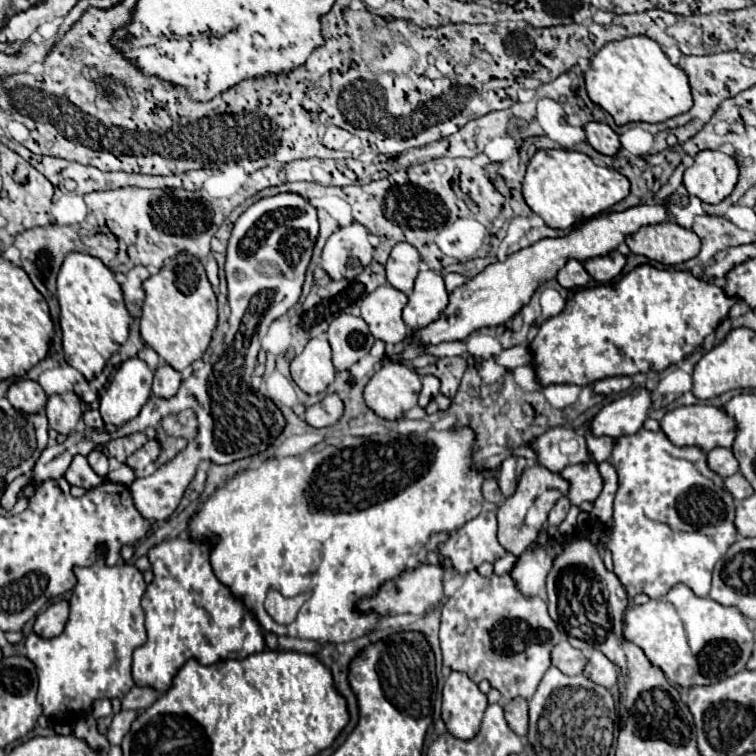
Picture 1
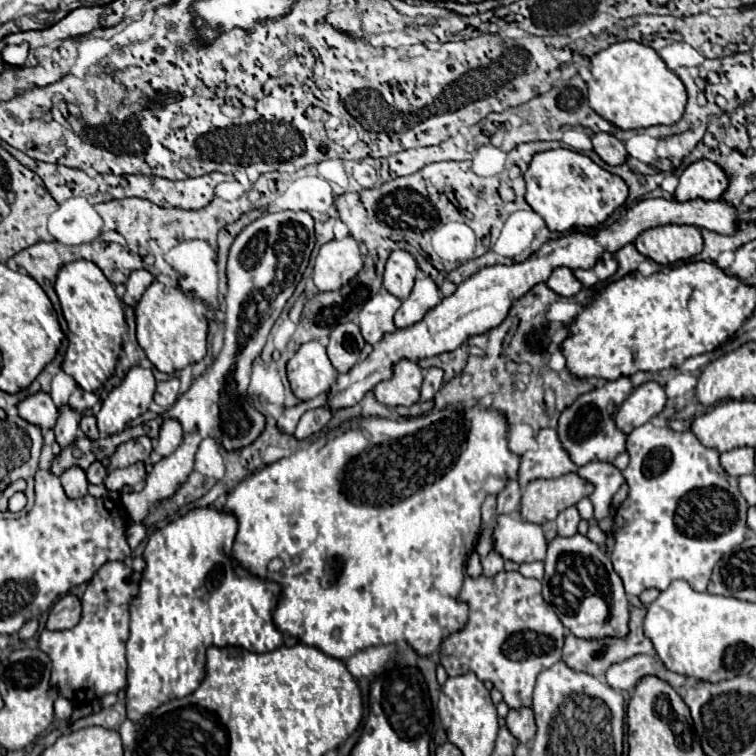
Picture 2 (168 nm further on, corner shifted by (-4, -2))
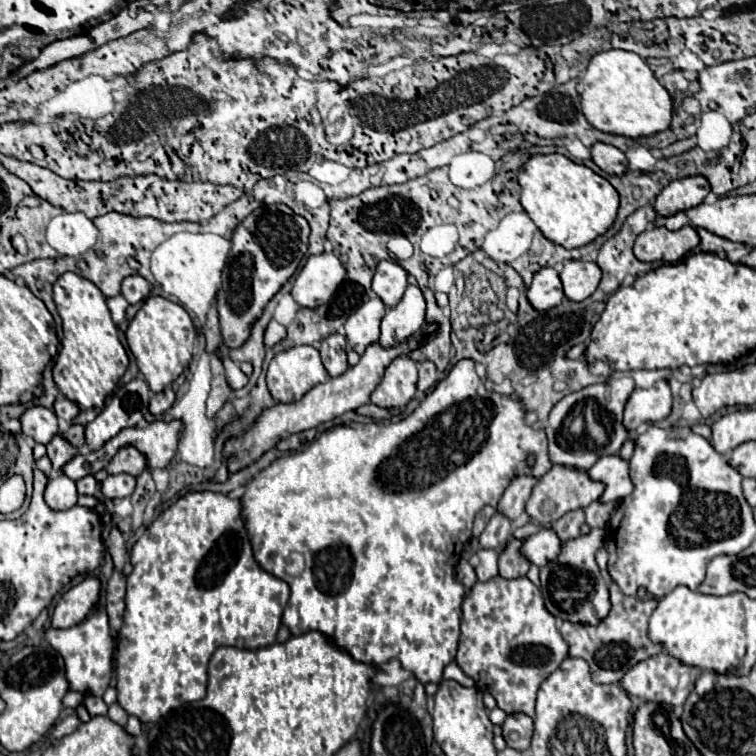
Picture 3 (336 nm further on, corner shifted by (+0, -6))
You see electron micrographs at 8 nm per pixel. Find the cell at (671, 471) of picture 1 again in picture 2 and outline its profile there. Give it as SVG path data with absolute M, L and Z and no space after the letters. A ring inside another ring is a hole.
M651 422L635 428L627 436L629 466L623 470L629 494L615 512L613 536L613 568L625 584L629 596L639 596L647 588L665 590L673 580L687 580L697 592L705 592L711 570L725 550L733 550L747 538L747 502L739 494L737 478L727 476L719 464L719 452L703 446L693 432L675 432L671 428L657 428ZM697 490L697 518L677 518L677 502Z

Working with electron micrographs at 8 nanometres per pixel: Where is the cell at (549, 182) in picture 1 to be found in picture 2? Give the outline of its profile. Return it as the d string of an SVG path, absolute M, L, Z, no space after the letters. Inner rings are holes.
M557 148L533 156L525 172L527 204L545 220L553 232L569 232L571 228L595 228L605 222L619 206L625 204L629 188L621 176L597 166L585 154Z

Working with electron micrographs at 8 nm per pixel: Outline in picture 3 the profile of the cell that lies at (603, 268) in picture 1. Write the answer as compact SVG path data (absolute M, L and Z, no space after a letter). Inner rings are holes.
M569 260L565 262L559 278L563 284L565 296L573 302L581 302L587 296L591 296L593 290L597 288L597 282L601 280L601 270L595 262Z

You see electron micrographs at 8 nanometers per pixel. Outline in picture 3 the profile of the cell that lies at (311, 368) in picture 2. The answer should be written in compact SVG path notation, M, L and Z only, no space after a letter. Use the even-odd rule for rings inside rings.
M293 346L279 352L267 368L267 388L275 402L295 402L325 380L327 370L313 346Z

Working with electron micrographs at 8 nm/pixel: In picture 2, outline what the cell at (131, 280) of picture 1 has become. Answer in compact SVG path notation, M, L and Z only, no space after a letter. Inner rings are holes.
M135 270L135 272L131 272L131 276L129 276L127 284L125 284L125 286L127 286L127 292L125 292L125 296L123 296L123 302L125 302L127 306L135 308L135 306L139 304L141 296L143 296L145 288L147 288L151 282L153 282L153 276L151 276L147 270Z

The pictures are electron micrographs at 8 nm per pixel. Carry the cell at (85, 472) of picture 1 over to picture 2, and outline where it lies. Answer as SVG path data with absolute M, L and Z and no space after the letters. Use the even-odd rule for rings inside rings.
M71 466L69 470L65 470L61 474L61 484L65 488L65 494L69 498L81 498L83 494L87 494L87 476L85 470L79 466Z

